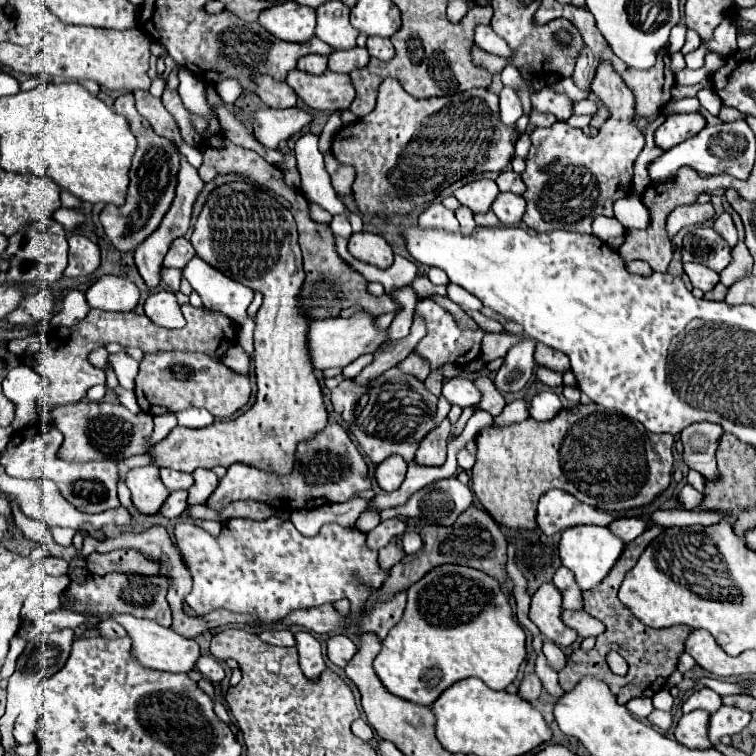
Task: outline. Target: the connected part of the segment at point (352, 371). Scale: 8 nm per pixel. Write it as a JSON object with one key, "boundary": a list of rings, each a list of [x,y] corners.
{"boundary":[[[360,357],[360,359],[356,359],[354,363],[350,363],[348,367],[344,367],[344,369],[342,369],[342,375],[344,375],[346,379],[354,379],[356,375],[360,375],[360,371],[362,371],[364,367],[368,367],[368,363],[372,363],[372,357]]]}

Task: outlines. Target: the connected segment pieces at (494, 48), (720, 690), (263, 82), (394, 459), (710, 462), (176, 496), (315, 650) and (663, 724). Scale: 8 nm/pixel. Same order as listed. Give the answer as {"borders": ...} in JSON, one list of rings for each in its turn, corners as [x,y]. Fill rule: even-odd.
{"borders":[[[[484,25],[476,27],[476,45],[502,59],[510,59],[512,55],[512,49],[508,47],[508,43],[502,37],[498,37],[490,27],[484,27]]],[[[707,677],[701,678],[699,682],[702,686],[711,688],[722,697],[726,695],[746,694],[746,691],[743,692],[742,687],[736,683],[729,683]]],[[[252,75],[256,83],[256,95],[274,109],[288,109],[296,107],[296,93],[288,83],[276,83],[270,75]]],[[[390,455],[376,467],[376,481],[384,491],[396,491],[406,477],[406,461],[400,455]]],[[[694,423],[680,433],[680,439],[684,443],[684,463],[708,481],[718,479],[714,453],[718,449],[722,433],[722,427],[716,423]]],[[[174,491],[168,495],[168,499],[164,501],[160,513],[168,519],[176,519],[180,517],[184,511],[188,509],[188,503],[186,503],[186,491]]],[[[298,631],[296,635],[296,647],[300,653],[300,667],[308,679],[320,679],[322,671],[326,669],[322,647],[308,631]]],[[[654,709],[654,711],[650,713],[648,721],[650,721],[652,725],[656,725],[658,729],[662,729],[662,731],[668,731],[668,729],[670,729],[672,726],[672,714],[671,712]]]]}

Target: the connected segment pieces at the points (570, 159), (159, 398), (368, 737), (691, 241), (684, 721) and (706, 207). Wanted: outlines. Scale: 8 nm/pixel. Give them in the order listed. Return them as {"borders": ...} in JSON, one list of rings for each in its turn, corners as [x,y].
{"borders":[[[[608,61],[598,63],[590,89],[612,115],[598,135],[586,137],[580,129],[562,121],[546,129],[538,127],[532,133],[532,147],[528,151],[526,171],[522,173],[522,181],[526,183],[526,213],[522,221],[538,233],[554,229],[592,233],[592,221],[598,215],[614,217],[614,201],[630,193],[634,163],[644,147],[644,135],[634,125],[634,95]]],[[[152,353],[144,355],[140,361],[140,371],[136,375],[136,399],[144,413],[162,415],[176,413],[188,407],[204,407],[216,419],[230,419],[250,401],[250,379],[214,361],[204,353]]],[[[358,719],[358,721],[352,723],[352,733],[354,733],[356,737],[360,737],[362,741],[372,741],[372,739],[374,739],[372,727],[370,727],[366,721],[362,721],[362,719]]],[[[696,227],[684,237],[682,245],[682,261],[688,263],[700,263],[706,267],[712,267],[716,273],[726,269],[732,261],[732,247],[716,235],[712,227]]],[[[692,711],[688,715],[682,715],[678,727],[676,727],[676,741],[690,747],[690,749],[708,749],[712,743],[708,743],[708,711]]],[[[692,203],[692,205],[680,205],[676,207],[670,215],[668,215],[668,221],[666,221],[666,231],[668,231],[668,237],[672,239],[672,235],[676,235],[682,227],[688,227],[688,225],[696,225],[696,223],[704,223],[704,221],[710,221],[714,217],[714,207],[712,203]]]]}

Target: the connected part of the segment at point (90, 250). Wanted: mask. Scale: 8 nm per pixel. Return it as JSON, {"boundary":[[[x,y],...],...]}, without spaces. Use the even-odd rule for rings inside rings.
{"boundary":[[[70,235],[68,237],[68,267],[64,269],[66,277],[90,275],[100,265],[100,249],[84,235]]]}

